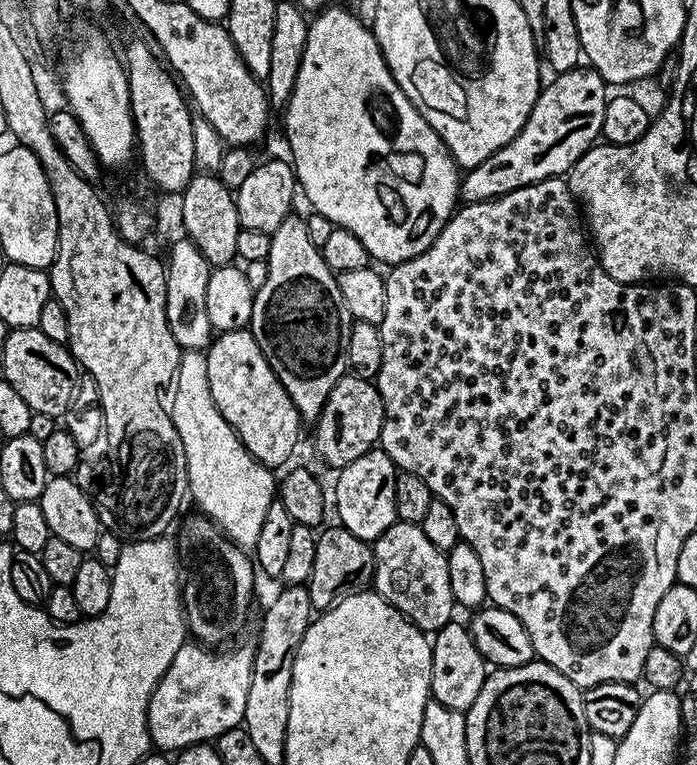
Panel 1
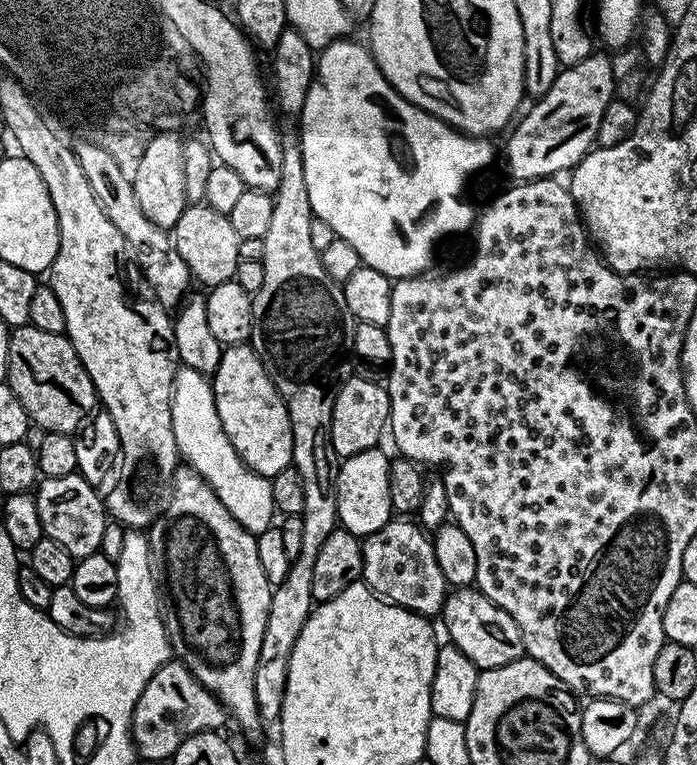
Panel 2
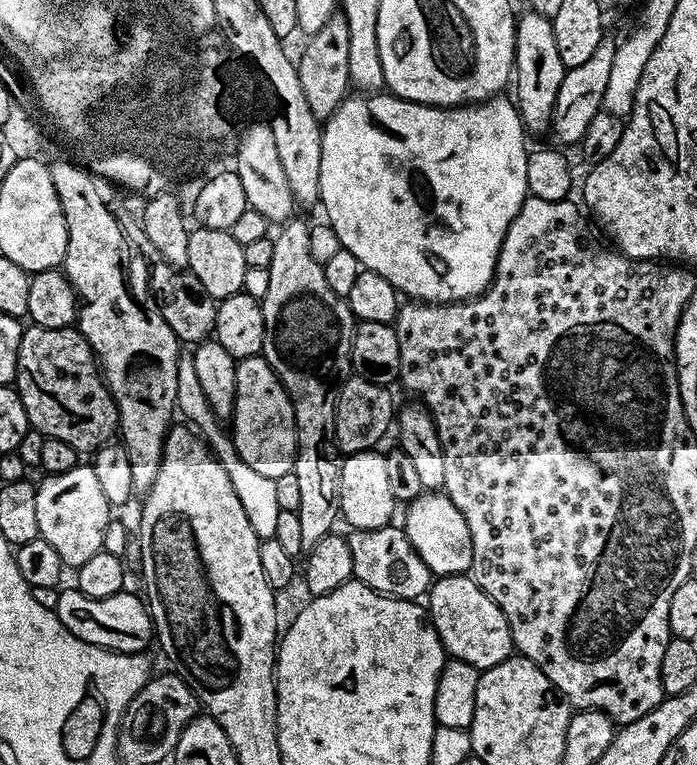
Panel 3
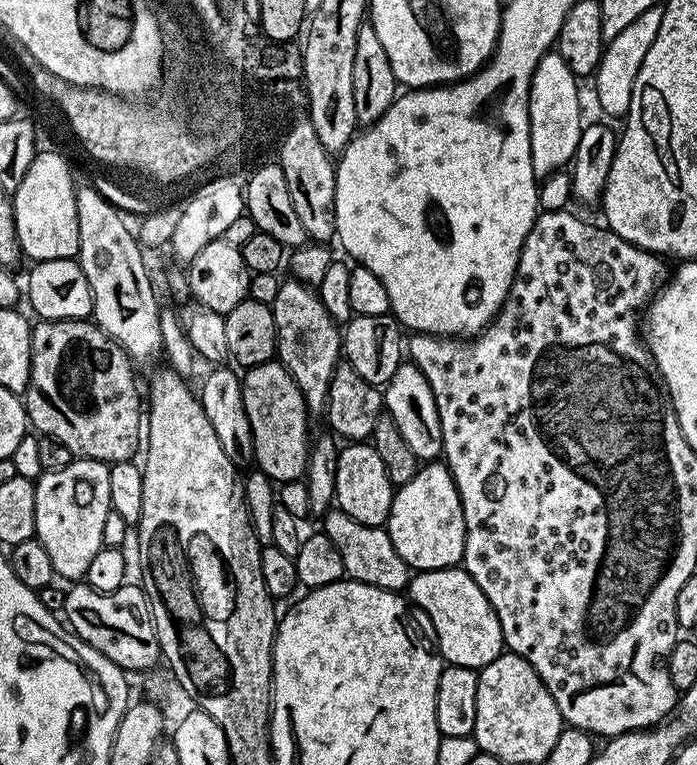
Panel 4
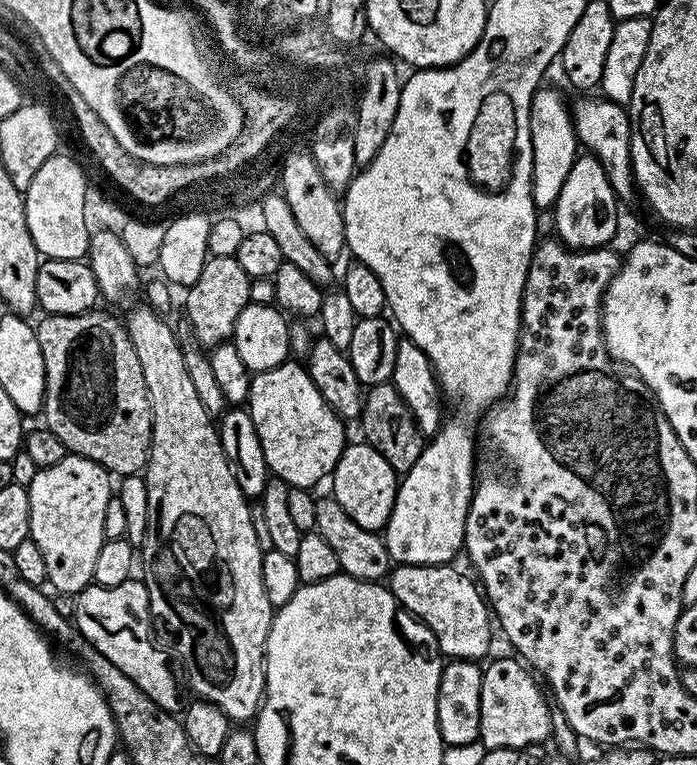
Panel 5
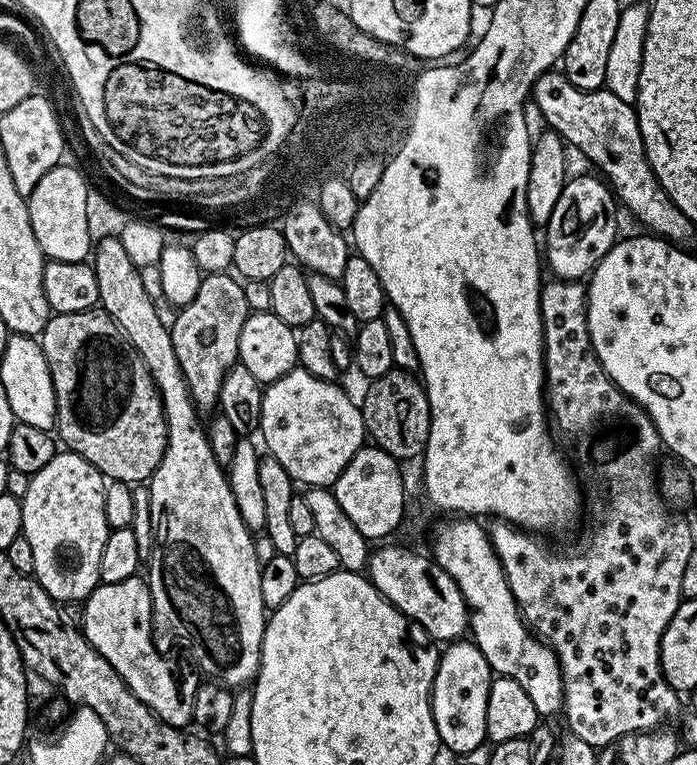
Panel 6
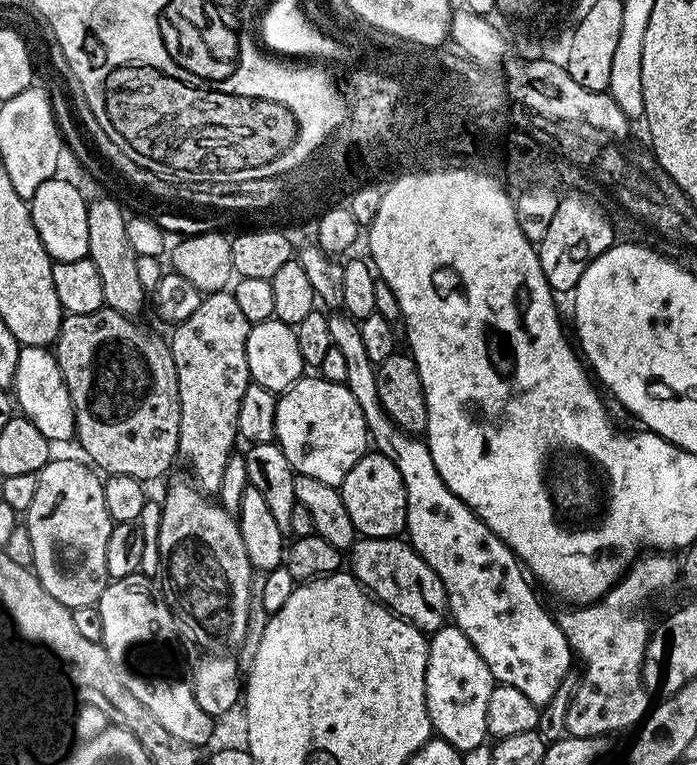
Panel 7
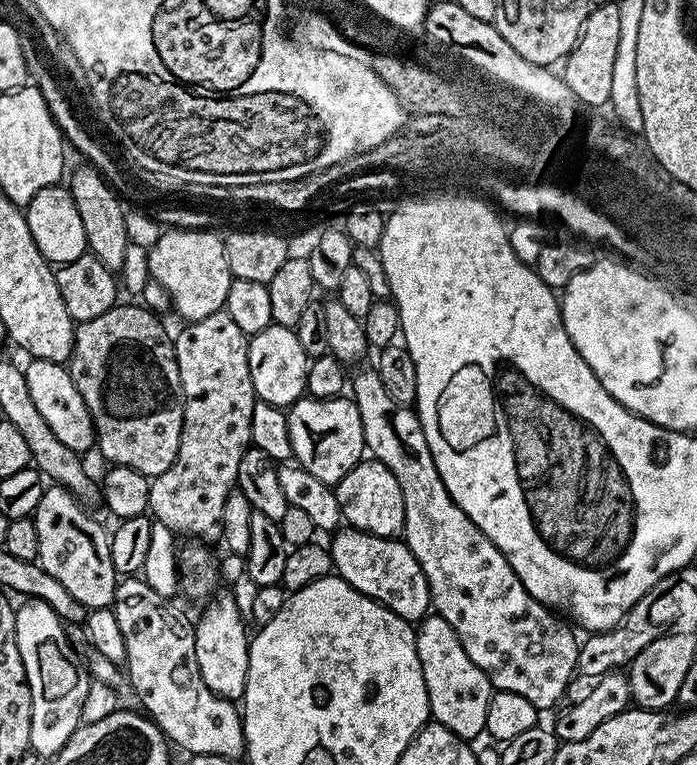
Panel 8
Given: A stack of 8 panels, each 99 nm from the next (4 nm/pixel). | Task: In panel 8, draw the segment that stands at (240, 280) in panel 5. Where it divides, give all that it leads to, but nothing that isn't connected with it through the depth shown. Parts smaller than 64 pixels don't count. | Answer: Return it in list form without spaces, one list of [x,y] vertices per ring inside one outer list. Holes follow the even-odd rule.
[[[223,310],[201,320],[185,323],[183,327],[184,329],[174,336],[178,374],[184,391],[182,438],[178,442],[178,454],[170,470],[151,477],[148,512],[153,521],[168,527],[177,537],[208,538],[204,536],[215,537],[220,531],[222,506],[226,506],[226,498],[236,488],[242,454],[246,454],[252,443],[250,417],[254,414],[257,399],[254,386],[250,382],[250,337],[234,323],[234,318],[230,318],[230,314]]]

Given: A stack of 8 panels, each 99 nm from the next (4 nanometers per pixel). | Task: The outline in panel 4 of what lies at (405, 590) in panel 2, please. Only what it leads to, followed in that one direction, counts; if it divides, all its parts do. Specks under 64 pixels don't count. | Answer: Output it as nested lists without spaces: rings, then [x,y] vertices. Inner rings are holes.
[[[332,510],[323,517],[322,530],[338,546],[338,554],[342,554],[344,575],[347,579],[357,580],[370,586],[378,586],[387,592],[403,593],[408,587],[410,569],[402,554],[394,550],[394,542],[390,542],[387,527],[371,528],[342,511]]]

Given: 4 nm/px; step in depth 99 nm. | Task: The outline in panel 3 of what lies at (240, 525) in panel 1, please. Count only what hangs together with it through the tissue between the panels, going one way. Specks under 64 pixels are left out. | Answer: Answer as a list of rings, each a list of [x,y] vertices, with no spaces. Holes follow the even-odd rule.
[[[181,355],[178,362],[178,386],[176,387],[176,408],[185,416],[189,425],[195,426],[202,433],[213,452],[224,464],[224,468],[230,474],[234,490],[238,494],[238,502],[242,502],[242,510],[246,510],[246,518],[250,518],[250,526],[254,526],[256,535],[261,540],[271,540],[274,537],[274,529],[278,523],[278,514],[281,512],[278,506],[278,493],[274,490],[274,480],[262,478],[258,470],[250,470],[246,462],[232,447],[229,433],[222,429],[221,421],[216,419],[210,410],[210,404],[206,402],[206,396],[202,394],[202,385],[198,382],[198,373],[194,370],[194,362],[191,355]]]

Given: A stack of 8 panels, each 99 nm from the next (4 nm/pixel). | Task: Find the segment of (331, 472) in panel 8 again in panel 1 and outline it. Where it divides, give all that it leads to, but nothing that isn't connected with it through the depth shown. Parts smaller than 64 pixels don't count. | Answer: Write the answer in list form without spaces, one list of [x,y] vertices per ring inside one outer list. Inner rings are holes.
[[[251,331],[221,332],[213,339],[206,349],[208,357],[208,385],[210,394],[220,411],[220,419],[229,424],[236,431],[240,441],[244,443],[244,449],[253,456],[259,464],[273,470],[279,469],[279,464],[287,465],[296,443],[300,440],[300,427],[302,421],[294,402],[290,402],[290,394],[278,382],[274,370],[266,362],[258,342],[252,337]]]

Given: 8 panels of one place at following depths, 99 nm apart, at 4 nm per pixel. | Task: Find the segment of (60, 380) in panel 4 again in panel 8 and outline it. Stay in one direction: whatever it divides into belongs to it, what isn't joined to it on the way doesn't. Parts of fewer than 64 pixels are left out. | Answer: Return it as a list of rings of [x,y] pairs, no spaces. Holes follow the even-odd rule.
[[[118,302],[106,310],[106,314],[81,320],[75,325],[72,356],[66,365],[74,378],[74,386],[78,386],[78,394],[82,394],[82,402],[86,402],[86,410],[90,410],[98,452],[100,448],[109,465],[121,464],[149,478],[170,470],[178,454],[184,421],[184,391],[178,374],[176,345],[160,320],[163,319],[143,303]]]

